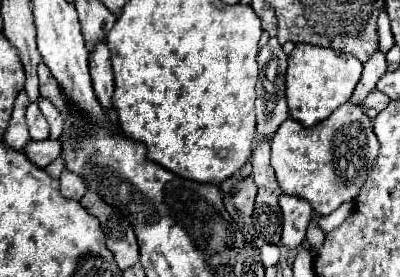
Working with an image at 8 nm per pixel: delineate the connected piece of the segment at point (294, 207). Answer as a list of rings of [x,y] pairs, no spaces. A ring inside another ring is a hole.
[[[290,195],[280,197],[280,207],[284,213],[284,229],[282,229],[282,245],[286,249],[296,249],[306,239],[306,229],[314,215],[312,207]]]

